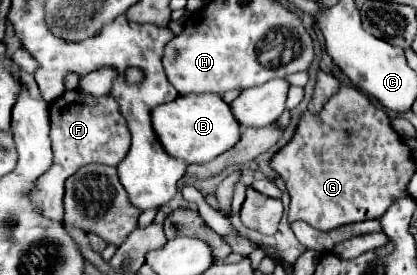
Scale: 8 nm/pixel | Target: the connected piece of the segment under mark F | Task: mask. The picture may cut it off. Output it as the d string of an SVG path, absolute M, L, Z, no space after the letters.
M66 90L58 100L50 102L50 138L54 162L32 188L32 204L56 222L64 222L64 182L82 166L106 164L118 166L130 148L130 128L120 112L120 104L112 96L92 96L82 90Z

